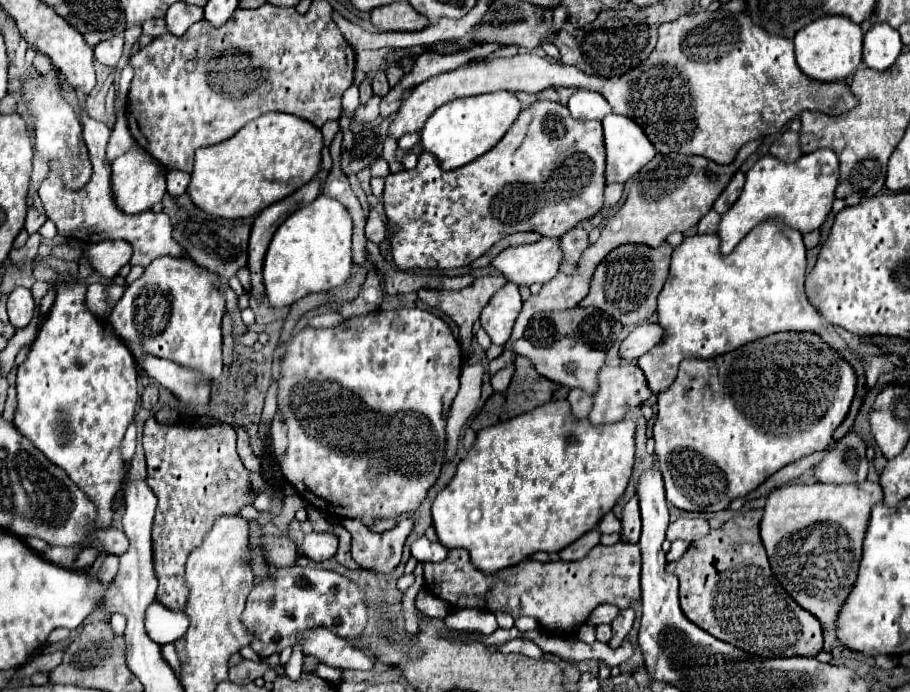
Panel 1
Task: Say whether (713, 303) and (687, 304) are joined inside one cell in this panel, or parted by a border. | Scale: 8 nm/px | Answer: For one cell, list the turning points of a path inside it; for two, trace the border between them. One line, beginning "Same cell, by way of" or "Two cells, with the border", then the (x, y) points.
Same cell, by way of (700, 301)

